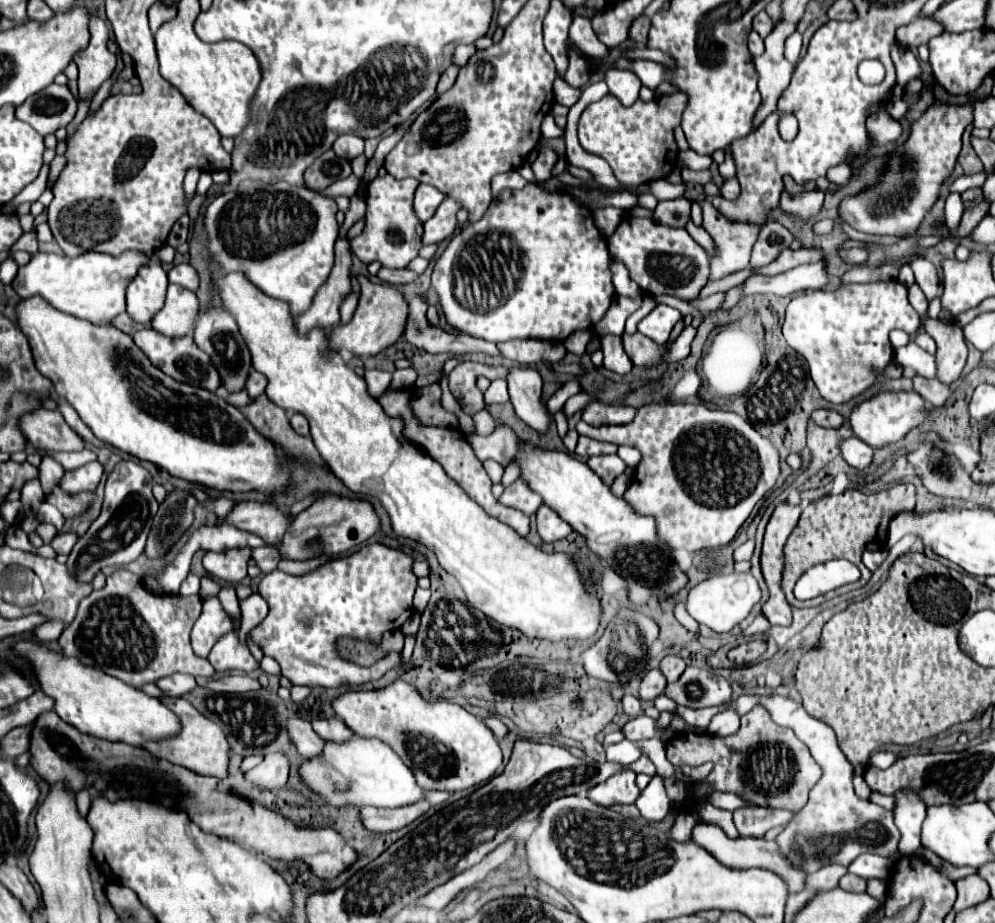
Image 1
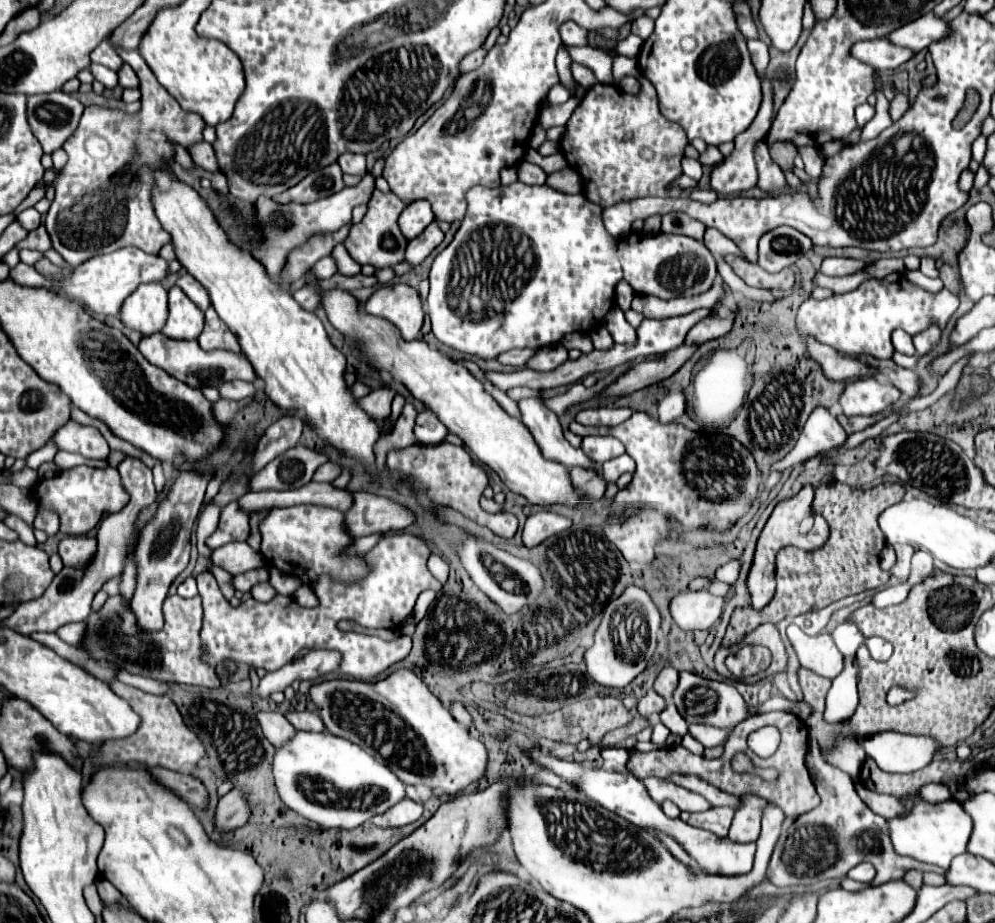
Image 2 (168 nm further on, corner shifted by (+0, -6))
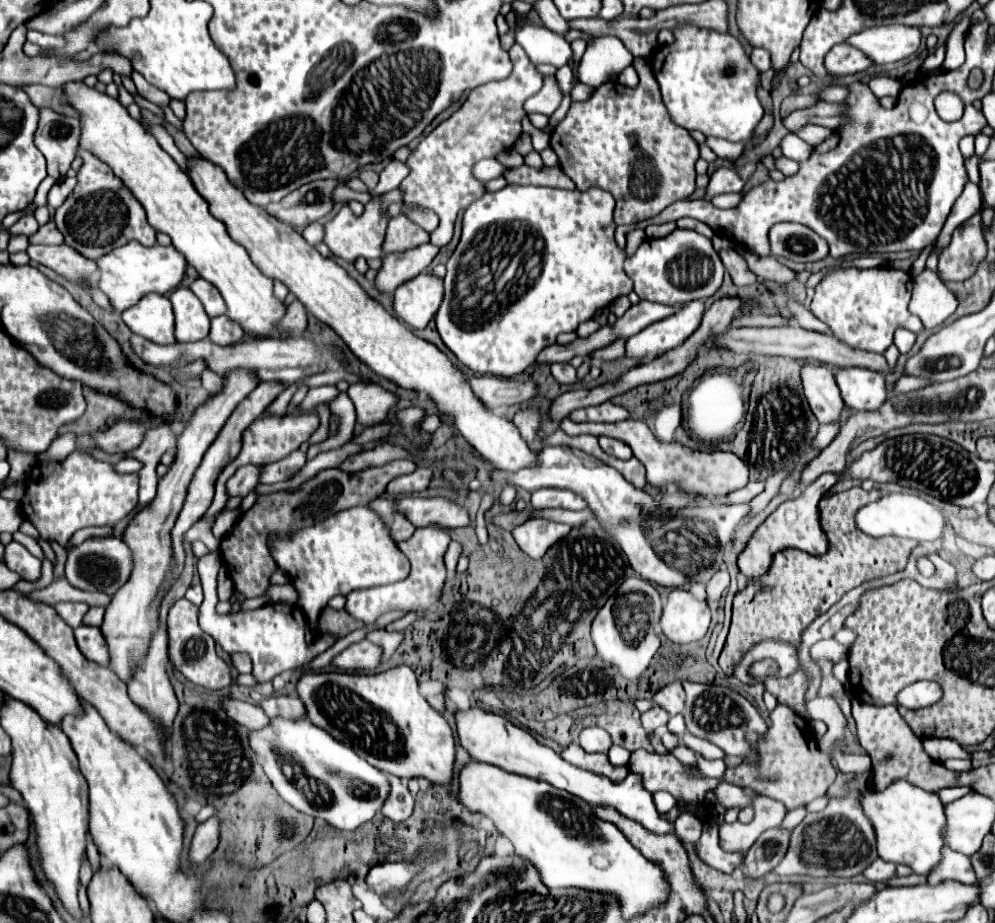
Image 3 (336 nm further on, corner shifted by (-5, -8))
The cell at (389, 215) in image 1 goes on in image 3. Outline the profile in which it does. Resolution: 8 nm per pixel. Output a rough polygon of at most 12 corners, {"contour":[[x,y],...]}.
{"contour":[[380,197],[362,217],[342,205],[324,225],[336,257],[382,259],[390,217]]}

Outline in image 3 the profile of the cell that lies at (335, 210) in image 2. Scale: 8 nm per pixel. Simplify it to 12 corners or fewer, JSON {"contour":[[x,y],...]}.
{"contour":[[392,161],[380,173],[380,181],[370,189],[372,197],[396,189],[408,167]]}

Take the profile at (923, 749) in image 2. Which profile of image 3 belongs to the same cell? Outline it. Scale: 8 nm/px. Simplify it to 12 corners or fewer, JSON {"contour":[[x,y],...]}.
{"contour":[[928,737],[924,753],[944,763],[946,759],[970,759],[970,753],[952,739]]}

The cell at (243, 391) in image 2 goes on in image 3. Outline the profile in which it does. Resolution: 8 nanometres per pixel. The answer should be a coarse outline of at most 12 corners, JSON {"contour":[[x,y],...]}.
{"contour":[[202,371],[202,387],[218,393],[224,385],[222,375]]}

